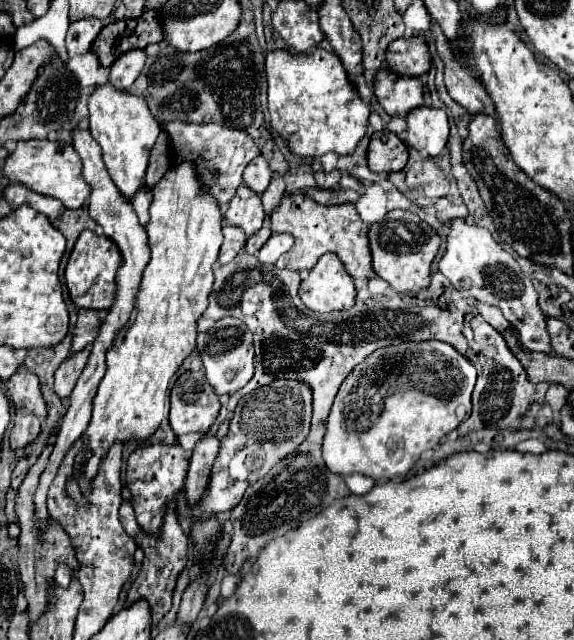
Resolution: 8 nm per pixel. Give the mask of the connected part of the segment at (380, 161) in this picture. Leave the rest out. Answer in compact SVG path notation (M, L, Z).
M390 131L372 135L368 145L368 165L376 173L392 173L404 169L408 161L408 145Z

